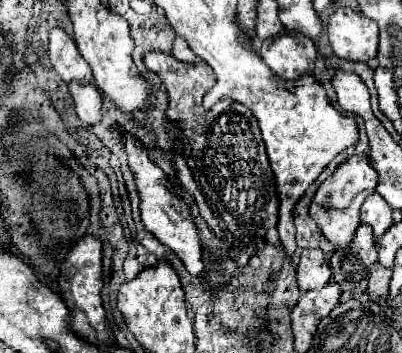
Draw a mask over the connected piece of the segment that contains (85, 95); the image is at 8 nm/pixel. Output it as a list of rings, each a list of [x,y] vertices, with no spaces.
[[[72,82],[70,84],[70,94],[74,100],[74,108],[78,118],[82,120],[82,124],[86,126],[94,126],[98,122],[102,122],[102,96],[96,90],[94,84],[80,84],[80,82]]]

